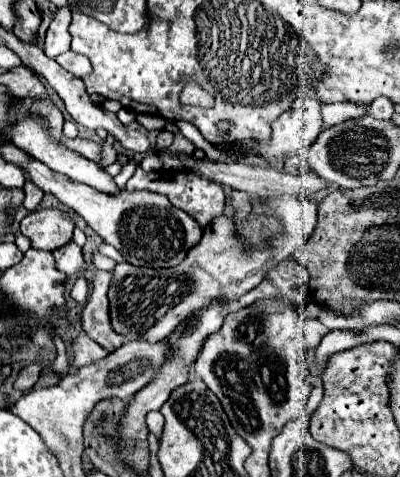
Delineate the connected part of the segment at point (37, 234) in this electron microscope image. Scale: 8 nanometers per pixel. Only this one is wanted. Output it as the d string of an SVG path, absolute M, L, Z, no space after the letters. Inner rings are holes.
M46 207L28 213L20 223L20 233L30 239L34 249L56 251L72 239L74 227L76 225L68 213L56 207Z

